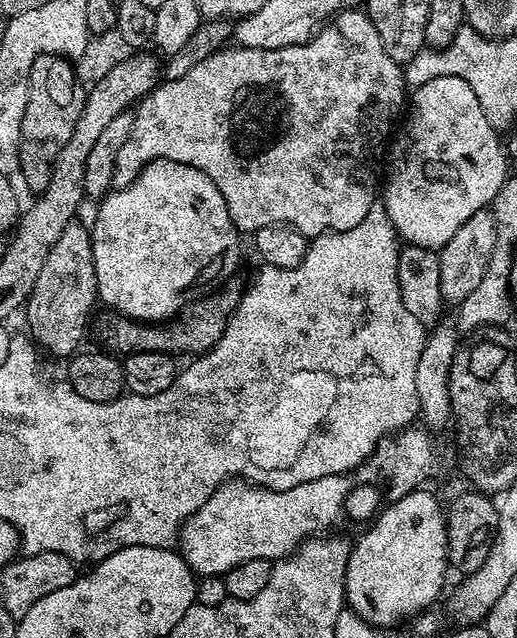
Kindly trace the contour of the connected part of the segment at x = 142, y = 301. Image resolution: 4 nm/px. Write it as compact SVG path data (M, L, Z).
M154 160L149 162L129 182L129 186L117 188L107 193L98 201L99 213L95 216L95 228L90 229L91 245L93 246L93 266L95 267L95 277L97 278L97 296L112 309L112 313L125 316L129 320L136 322L166 322L179 315L192 302L200 299L208 290L218 289L235 272L235 267L239 264L239 239L241 233L235 227L233 218L229 218L229 210L225 206L225 198L221 198L221 190L212 180L201 170L193 166L185 166L185 162L173 162L172 160Z

